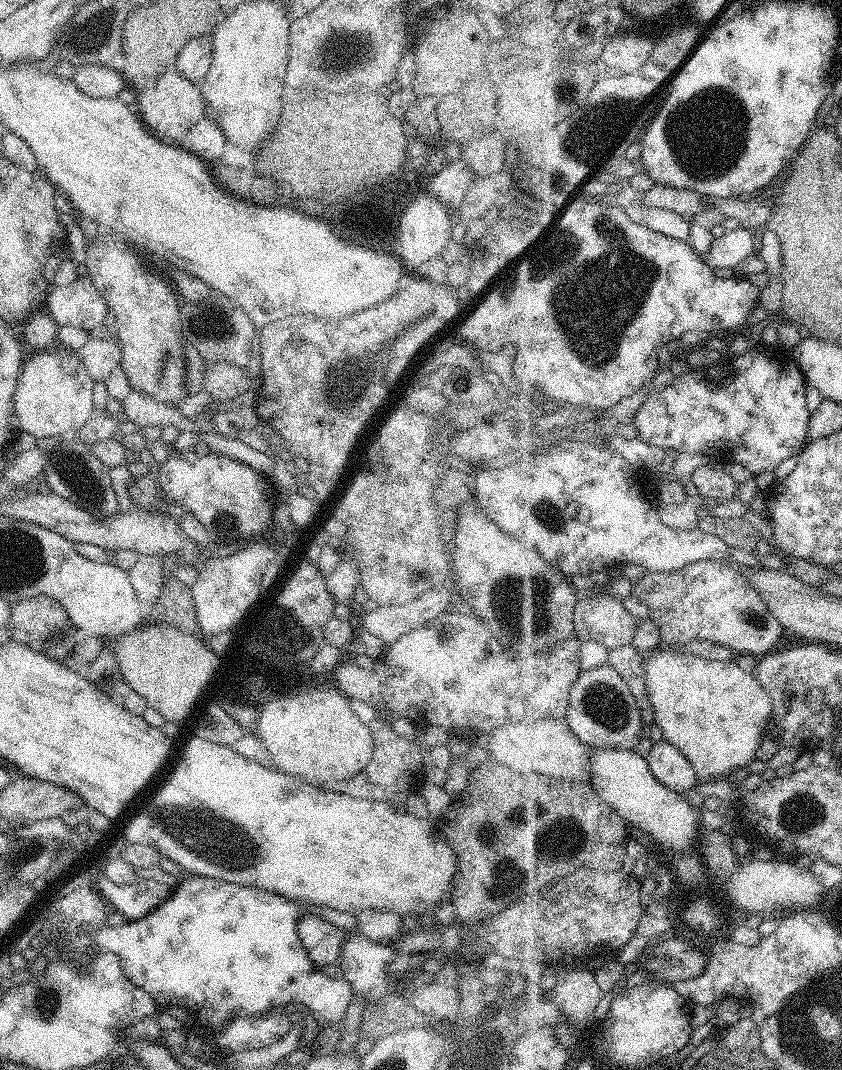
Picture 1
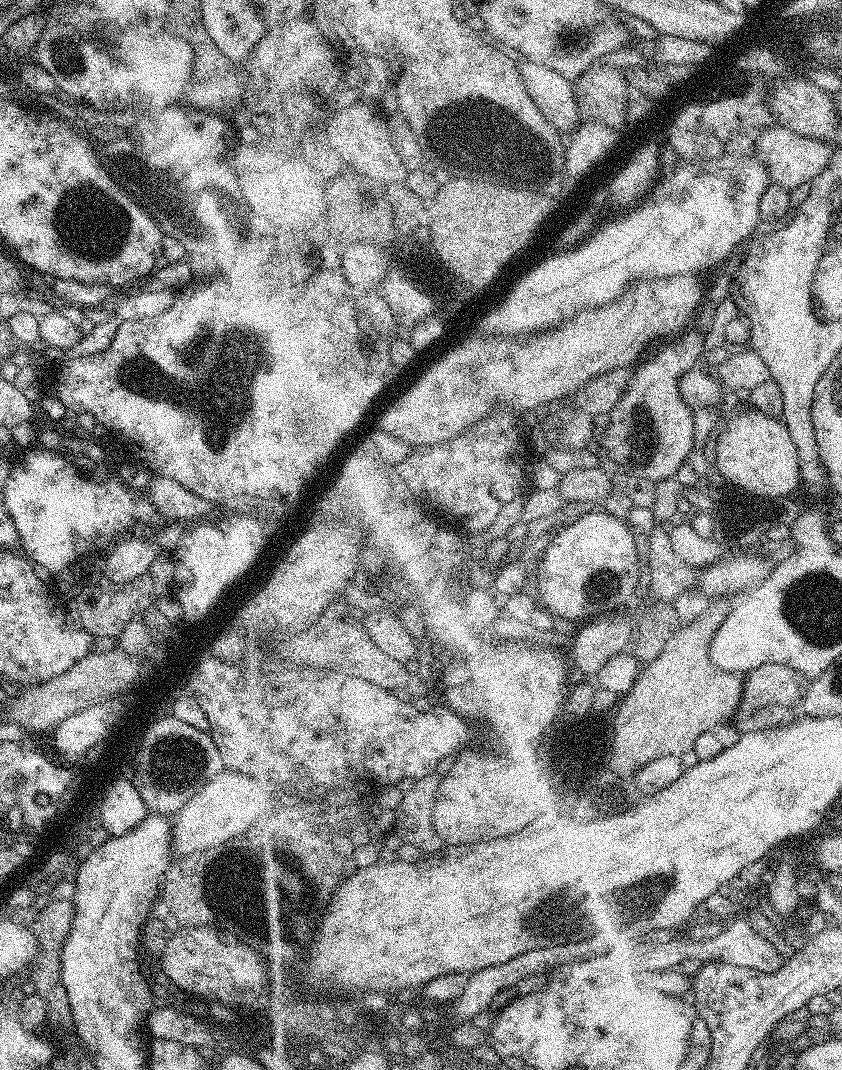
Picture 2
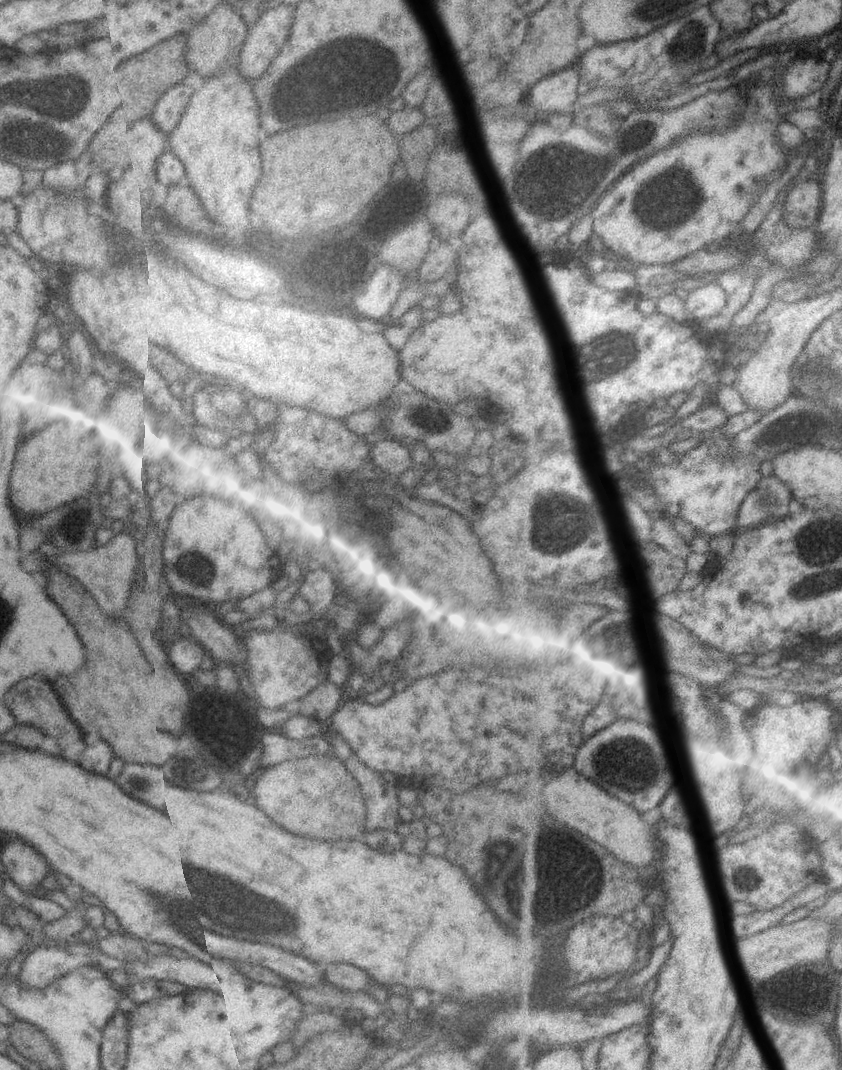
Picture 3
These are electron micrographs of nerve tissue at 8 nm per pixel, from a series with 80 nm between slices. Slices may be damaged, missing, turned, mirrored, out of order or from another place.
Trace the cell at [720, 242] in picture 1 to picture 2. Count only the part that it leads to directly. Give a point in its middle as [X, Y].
[54, 331]

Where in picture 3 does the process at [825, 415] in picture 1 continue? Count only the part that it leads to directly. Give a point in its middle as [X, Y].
[770, 502]

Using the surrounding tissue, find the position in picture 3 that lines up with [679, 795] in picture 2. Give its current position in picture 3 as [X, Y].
[129, 806]

